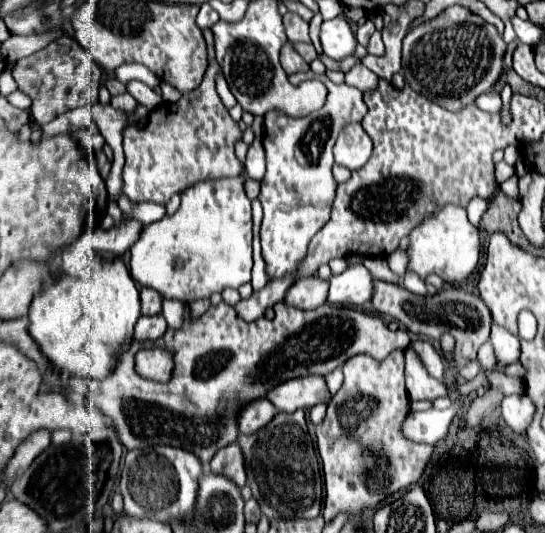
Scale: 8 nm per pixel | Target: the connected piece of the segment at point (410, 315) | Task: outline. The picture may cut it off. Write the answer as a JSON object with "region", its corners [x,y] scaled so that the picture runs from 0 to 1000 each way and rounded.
{"region":[[[690,525],[686,529],[686,567],[683,574],[708,593],[719,593],[723,600],[730,600],[738,612],[745,612],[745,619],[760,630],[760,634],[793,634],[793,638],[807,638],[811,627],[829,627],[837,638],[837,653],[833,653],[833,679],[840,687],[855,687],[859,679],[866,679],[873,672],[877,653],[895,642],[895,627],[899,627],[899,585],[892,578],[892,570],[884,570],[881,555],[855,548],[851,540],[837,540],[837,537],[818,537],[811,544],[804,544],[796,555],[763,555],[756,548],[749,548],[745,540],[730,537],[730,533],[716,533],[716,529],[701,529]]]}

